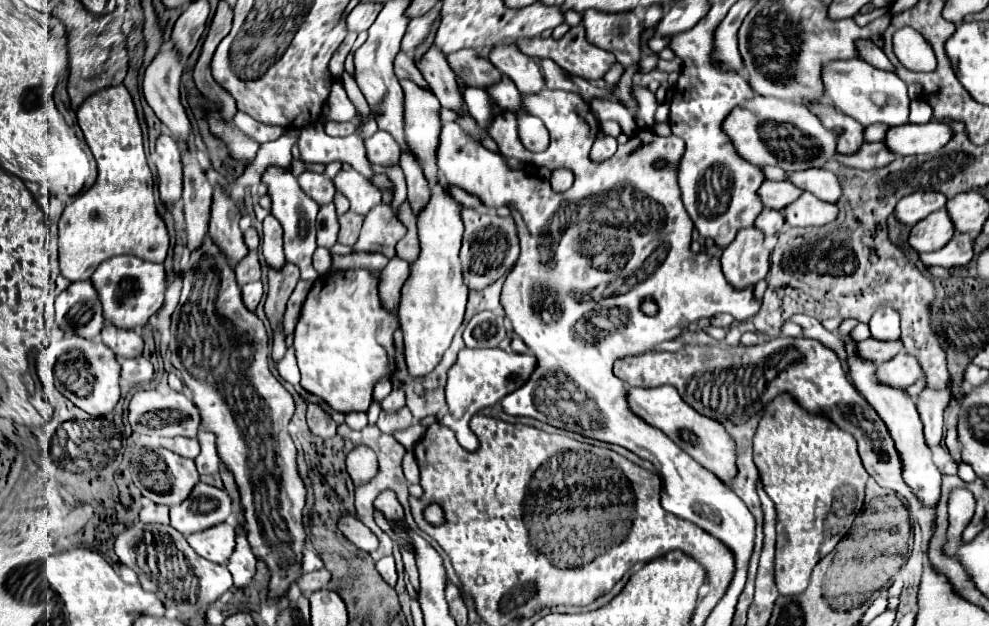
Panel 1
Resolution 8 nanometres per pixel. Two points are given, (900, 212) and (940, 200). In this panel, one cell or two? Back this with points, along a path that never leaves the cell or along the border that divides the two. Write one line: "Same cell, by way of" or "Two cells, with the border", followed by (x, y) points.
Same cell, by way of (910, 216)

